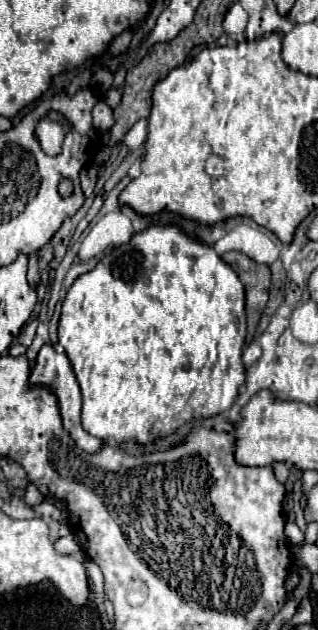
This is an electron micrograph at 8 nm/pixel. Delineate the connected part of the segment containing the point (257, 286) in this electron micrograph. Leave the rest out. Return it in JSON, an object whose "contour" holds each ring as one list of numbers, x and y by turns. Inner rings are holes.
{"contour":[[227,252,223,260,239,274,241,282,245,284,245,310,247,310,247,342,251,342,255,328,259,324,261,312,267,304,267,286,271,284,271,270,265,264,259,264,245,256,243,252]]}

